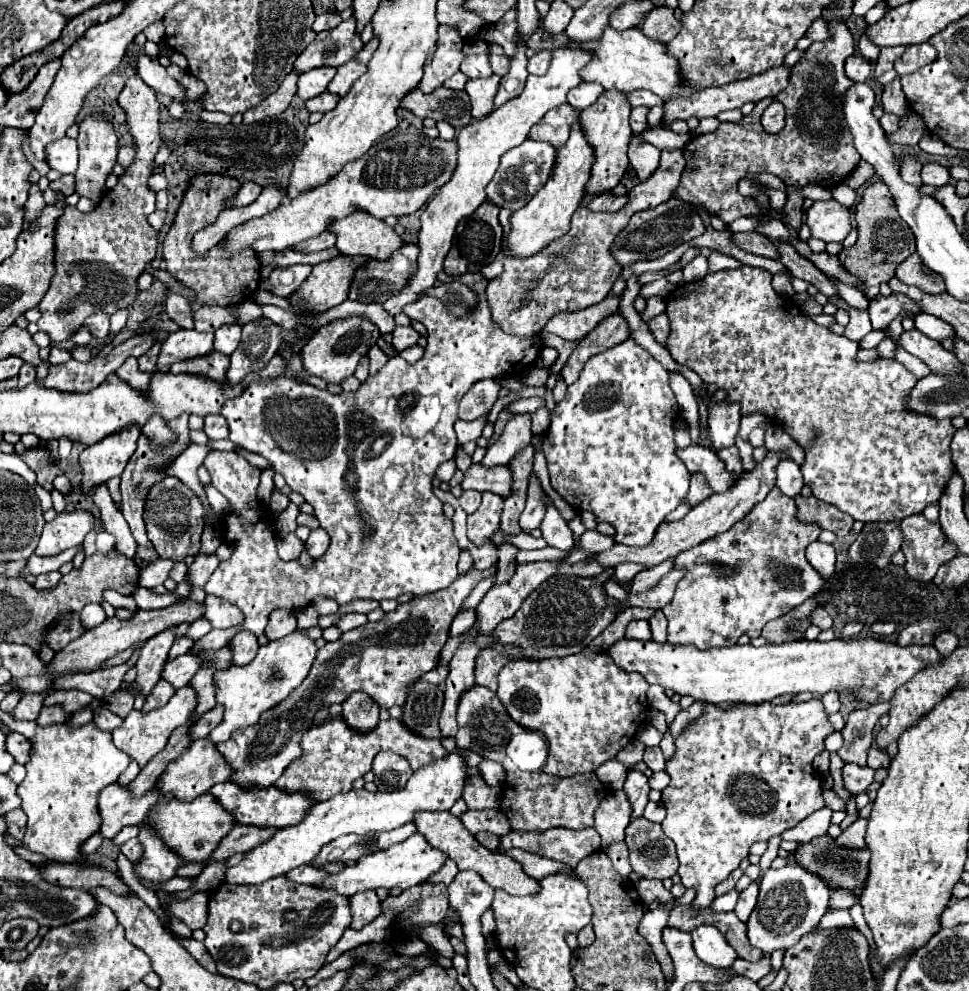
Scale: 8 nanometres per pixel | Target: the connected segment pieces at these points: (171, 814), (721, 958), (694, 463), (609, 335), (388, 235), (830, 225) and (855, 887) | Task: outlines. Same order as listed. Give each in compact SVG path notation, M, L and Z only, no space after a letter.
M208 793L196 797L190 803L182 803L172 799L170 803L156 803L146 817L146 825L156 825L156 831L160 833L164 845L172 849L172 853L180 853L184 861L208 861L212 851L216 849L218 841L226 837L226 833L234 827L234 819L230 813L224 813L224 809L216 803L216 799Z
M702 924L692 933L696 955L716 969L730 969L732 963L738 959L736 951L726 943L722 933L712 924Z
M688 445L684 449L676 449L676 455L680 457L680 461L684 461L690 473L702 473L714 493L726 491L736 481L736 477L726 471L724 463L716 457L712 449L706 449L702 445Z
M614 313L614 315L606 317L604 321L598 323L598 327L592 333L588 333L576 345L576 349L572 351L570 359L566 361L566 365L562 369L562 379L568 385L572 385L578 379L584 363L592 355L598 355L600 351L606 351L608 347L616 347L618 343L626 341L628 337L630 337L630 327L628 327L626 319L620 313Z
M352 213L340 221L334 221L330 231L336 233L336 247L340 253L364 253L374 259L386 261L396 249L404 243L396 231L380 219L374 219L368 213Z
M834 199L816 201L806 213L806 225L810 227L814 239L820 239L824 243L842 243L852 229L850 209Z
M830 835L816 837L810 843L800 843L792 853L792 859L810 873L816 873L816 877L822 877L828 887L852 889L856 895L862 893L864 879L868 879L868 849L848 849L844 845L838 845Z

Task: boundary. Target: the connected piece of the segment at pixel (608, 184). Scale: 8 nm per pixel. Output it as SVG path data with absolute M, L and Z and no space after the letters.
M604 91L596 103L592 103L588 109L584 109L580 113L580 127L582 133L588 141L588 145L594 151L594 163L592 163L592 175L590 181L586 185L586 193L588 195L600 195L606 191L612 191L622 175L628 169L628 143L632 139L632 129L630 129L630 103L626 101L626 95L620 91Z

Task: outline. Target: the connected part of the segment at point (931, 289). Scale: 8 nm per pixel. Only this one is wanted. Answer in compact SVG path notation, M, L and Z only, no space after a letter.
M914 253L908 259L904 259L898 269L896 269L896 277L906 283L906 285L914 285L926 293L942 293L946 291L944 285L944 277L940 277L938 273L932 273L922 261L920 257Z

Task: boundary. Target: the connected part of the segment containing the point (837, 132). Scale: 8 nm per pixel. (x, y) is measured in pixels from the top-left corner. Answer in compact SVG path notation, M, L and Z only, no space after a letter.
M828 23L832 39L824 43L812 43L806 55L792 67L788 87L776 97L786 107L786 125L780 133L766 133L760 125L764 109L772 99L762 99L754 105L754 111L742 117L740 123L722 123L714 133L698 135L682 149L686 167L674 197L688 201L696 207L704 207L708 215L716 215L726 225L740 217L762 217L766 211L754 201L738 193L738 181L746 173L772 173L788 187L786 203L782 211L768 211L770 217L784 221L796 233L802 227L804 195L796 191L806 185L820 185L832 189L842 183L858 165L860 153L854 149L848 125L844 125L844 93L854 83L844 73L844 63L854 55L854 39L844 23Z

